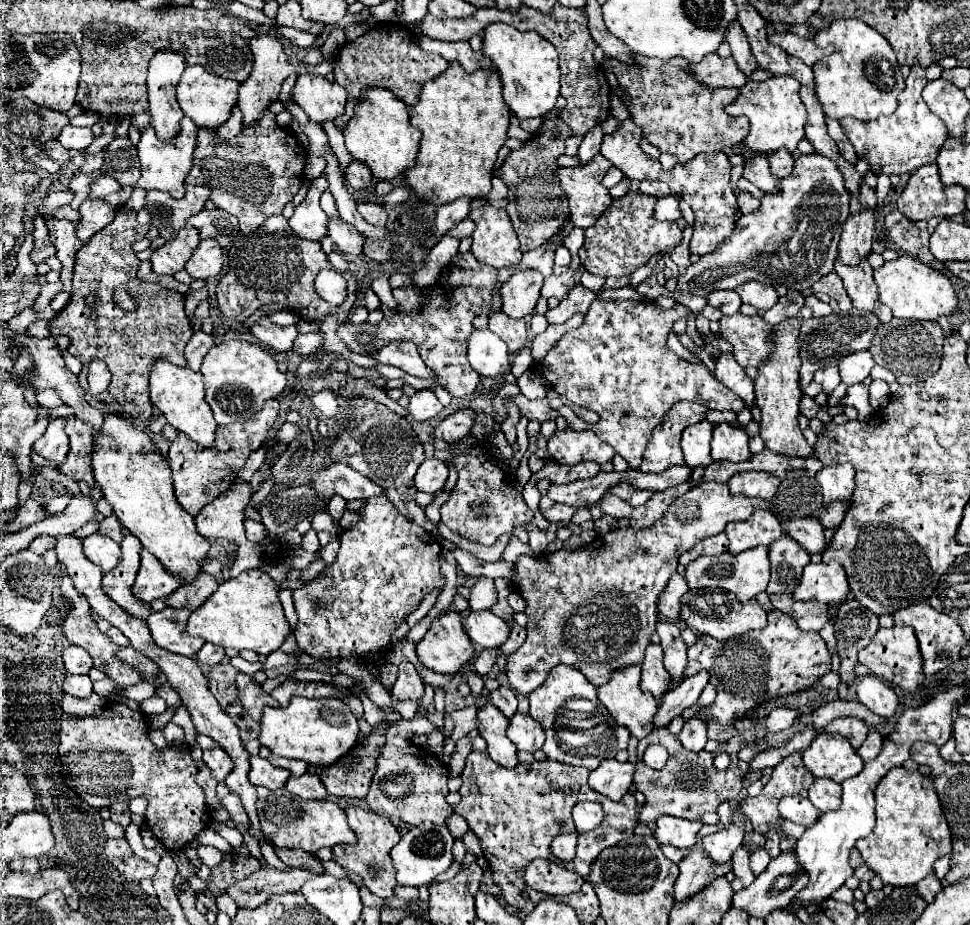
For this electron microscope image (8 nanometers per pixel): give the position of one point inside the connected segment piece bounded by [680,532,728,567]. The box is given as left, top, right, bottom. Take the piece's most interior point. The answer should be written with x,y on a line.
717,544

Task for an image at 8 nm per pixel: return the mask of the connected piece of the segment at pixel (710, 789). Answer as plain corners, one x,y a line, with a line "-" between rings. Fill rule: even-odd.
660,726
660,728
652,730
646,736
646,740
640,740
640,744
638,744
638,762
636,762
634,786
638,786
638,790
646,796
646,804
640,810
638,820
640,822
654,822
662,814
670,814
670,816
678,816
678,818
686,818
686,820
702,820
702,814
716,812
722,802
738,798
738,792
742,790
742,778
744,778
744,774
738,768
738,752
746,742
752,744
752,742
756,742
756,738
754,736
744,738
740,732
738,736
730,738
724,744
726,752
732,756
732,762
730,762
730,768
726,768
724,772
718,772
714,768
714,758
718,752
686,750
682,746
682,742
678,740
678,736
670,734
668,726
-
648,744
662,744
668,748
670,756
668,756
668,762
662,770
652,770
642,762
642,754
644,754

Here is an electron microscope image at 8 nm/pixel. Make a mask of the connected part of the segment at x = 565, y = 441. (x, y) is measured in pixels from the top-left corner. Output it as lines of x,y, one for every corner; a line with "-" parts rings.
572,428
556,430
556,434
548,440
548,452
554,462
568,466
574,466
582,460
604,464
614,456
612,448
604,444
592,430
576,432

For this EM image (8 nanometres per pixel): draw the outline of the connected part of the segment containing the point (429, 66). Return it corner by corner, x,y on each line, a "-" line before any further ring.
382,22
376,24
376,28
370,28
360,38
348,42
342,46
340,54
334,60
334,80
346,88
348,102
344,108
344,114
336,118
336,126
344,128
346,122
354,116
354,104
358,102
360,90
368,86
382,86
392,90
406,106
416,106
416,100
420,96
420,88
428,82
440,76
448,68
448,60
444,60
438,54
424,52
420,44
416,44
416,36
410,28
406,28
400,22

